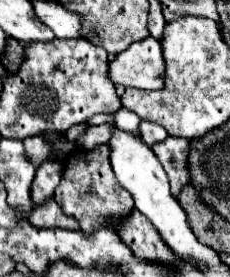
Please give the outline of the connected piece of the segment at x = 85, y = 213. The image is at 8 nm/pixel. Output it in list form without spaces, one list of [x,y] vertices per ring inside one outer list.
[[[75,146],[75,150],[67,156],[63,162],[63,176],[61,184],[55,190],[55,202],[61,206],[61,210],[67,216],[73,216],[79,224],[83,234],[91,236],[95,230],[107,226],[115,230],[115,224],[123,222],[133,210],[133,198],[123,186],[119,186],[115,172],[111,170],[109,162],[109,150],[111,146],[95,146],[93,150],[85,150],[81,146]]]

